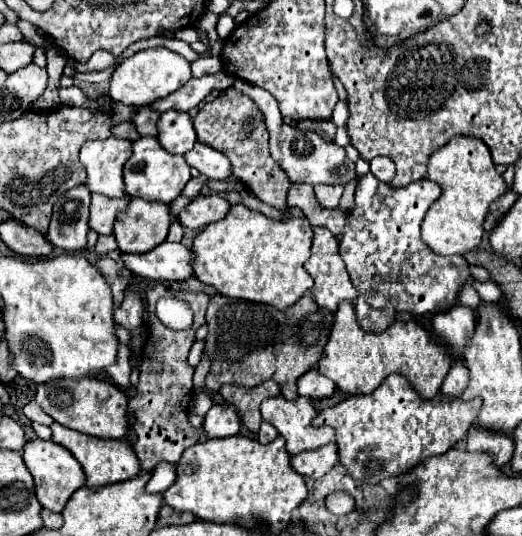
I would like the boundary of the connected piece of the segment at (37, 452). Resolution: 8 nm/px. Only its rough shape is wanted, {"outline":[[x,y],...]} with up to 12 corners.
{"outline":[[54,440],[22,450],[42,508],[62,512],[86,482],[76,458]]}

